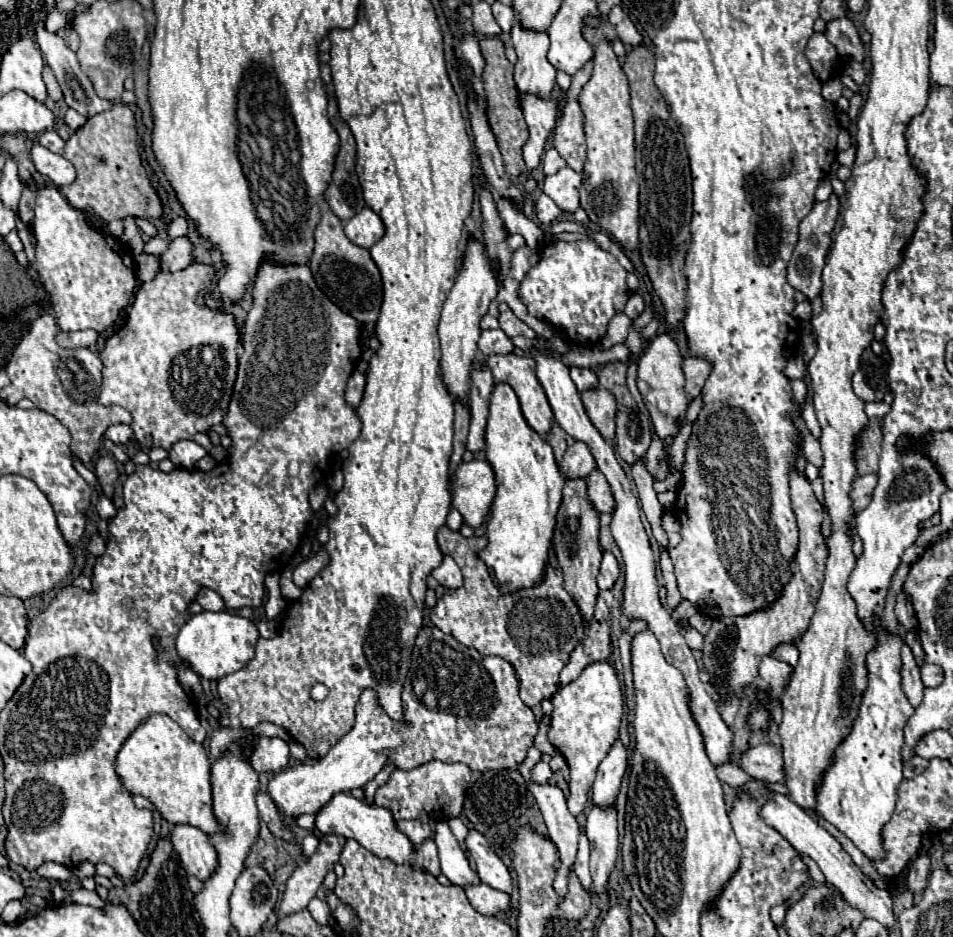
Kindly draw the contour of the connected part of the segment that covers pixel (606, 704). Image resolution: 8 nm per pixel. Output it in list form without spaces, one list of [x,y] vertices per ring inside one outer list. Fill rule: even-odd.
[[[592,663],[580,673],[574,683],[560,687],[550,697],[550,701],[554,705],[554,711],[550,717],[552,721],[548,739],[570,767],[568,809],[572,815],[580,815],[586,807],[586,795],[594,783],[596,769],[620,735],[620,723],[624,717],[624,695],[616,669],[610,663]]]

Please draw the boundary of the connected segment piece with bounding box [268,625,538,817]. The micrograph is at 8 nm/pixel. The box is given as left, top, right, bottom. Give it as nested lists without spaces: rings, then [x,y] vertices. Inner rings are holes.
[[[426,625],[420,629],[416,645],[412,649],[412,663],[402,689],[404,723],[392,721],[382,709],[374,689],[364,689],[356,703],[356,721],[350,733],[346,733],[322,759],[314,763],[300,763],[282,769],[268,783],[268,795],[278,803],[286,817],[298,817],[302,813],[318,813],[336,793],[348,793],[352,789],[364,787],[372,781],[386,763],[394,763],[396,769],[410,771],[432,759],[446,763],[462,761],[472,771],[490,769],[516,769],[524,761],[526,751],[534,745],[538,733],[538,723],[530,707],[526,707],[518,697],[518,679],[514,679],[514,669],[510,663],[498,657],[482,657],[474,649],[462,647],[450,635],[438,631],[438,627]]]

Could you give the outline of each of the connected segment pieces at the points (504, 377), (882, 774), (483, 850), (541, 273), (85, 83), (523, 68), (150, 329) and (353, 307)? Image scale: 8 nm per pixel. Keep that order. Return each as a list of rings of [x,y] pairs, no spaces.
[[[506,353],[506,355],[488,355],[484,365],[492,371],[494,375],[494,381],[498,383],[508,383],[514,393],[518,395],[518,401],[520,401],[520,407],[522,407],[522,413],[528,421],[528,425],[540,435],[540,437],[546,437],[550,433],[550,427],[552,427],[552,407],[546,399],[546,393],[542,391],[542,385],[538,383],[538,377],[534,375],[534,359],[530,359],[530,355],[516,355],[516,353]]]
[[[880,627],[878,647],[870,651],[866,659],[868,689],[862,697],[858,719],[854,721],[852,733],[834,753],[834,765],[822,777],[816,797],[818,815],[840,829],[872,861],[882,861],[886,857],[882,827],[890,821],[896,807],[896,789],[902,781],[902,735],[906,721],[914,713],[900,689],[900,647],[902,639],[898,635],[888,635],[888,631]]]
[[[470,829],[466,835],[466,847],[468,847],[468,853],[476,861],[476,873],[480,877],[480,881],[494,889],[510,893],[512,877],[510,877],[506,865],[498,859],[498,855],[488,845],[486,837],[482,833],[478,833],[476,829]]]
[[[592,239],[546,243],[542,247],[542,259],[528,271],[520,285],[520,299],[530,315],[560,329],[570,343],[598,343],[610,319],[618,311],[624,311],[628,301],[626,269]]]
[[[40,19],[40,21],[32,23],[32,37],[34,37],[34,39],[36,39],[36,43],[40,45],[44,61],[46,61],[46,63],[50,65],[50,69],[54,71],[54,75],[56,75],[56,79],[58,79],[58,83],[60,83],[60,87],[62,87],[64,101],[68,103],[68,107],[76,109],[76,111],[78,111],[80,115],[84,115],[84,117],[98,115],[98,113],[108,111],[108,109],[112,107],[112,103],[110,103],[110,101],[100,99],[100,97],[96,95],[96,91],[94,91],[92,83],[90,83],[90,79],[88,79],[88,77],[86,77],[86,73],[80,69],[80,63],[78,63],[78,59],[76,59],[76,53],[68,49],[68,45],[66,45],[66,41],[62,39],[62,35],[46,31],[44,19]]]
[[[516,19],[512,25],[512,43],[518,55],[518,63],[514,67],[514,79],[520,97],[524,97],[526,93],[548,97],[556,83],[556,69],[546,59],[550,47],[548,33],[526,29]]]
[[[192,263],[174,273],[160,271],[156,279],[142,283],[130,307],[126,327],[114,333],[100,353],[104,369],[98,403],[116,403],[132,415],[130,429],[142,449],[170,449],[182,439],[194,439],[196,433],[208,433],[212,425],[222,423],[228,411],[238,371],[240,333],[232,313],[220,307],[210,309],[198,305],[198,295],[210,287],[214,273],[216,269],[212,265]]]
[[[326,205],[320,209],[320,223],[314,231],[314,241],[316,243],[310,255],[310,269],[318,287],[332,303],[336,303],[342,311],[346,311],[360,323],[374,323],[380,315],[382,305],[382,277],[368,249],[354,245],[344,235],[342,221]]]

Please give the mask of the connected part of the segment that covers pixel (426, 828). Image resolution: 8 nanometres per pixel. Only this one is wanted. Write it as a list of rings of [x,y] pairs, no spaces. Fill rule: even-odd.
[[[400,821],[398,827],[402,827],[402,831],[406,831],[406,835],[410,835],[410,839],[418,845],[422,843],[422,839],[432,837],[432,829],[428,823],[422,821]]]

